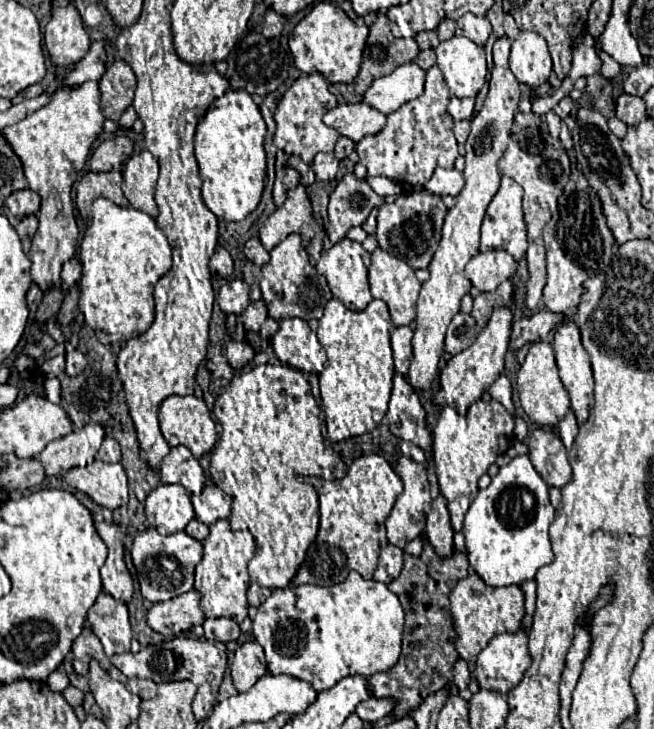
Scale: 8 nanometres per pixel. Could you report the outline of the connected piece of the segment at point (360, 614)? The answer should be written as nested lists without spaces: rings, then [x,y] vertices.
[[[351,572],[345,582],[329,588],[307,584],[297,588],[273,590],[273,594],[257,608],[253,634],[265,650],[267,668],[271,674],[289,674],[299,680],[307,680],[317,692],[323,692],[335,686],[345,676],[371,676],[395,666],[401,654],[403,624],[405,614],[399,598],[395,598],[395,594],[385,584],[377,580],[365,580],[361,574]]]

